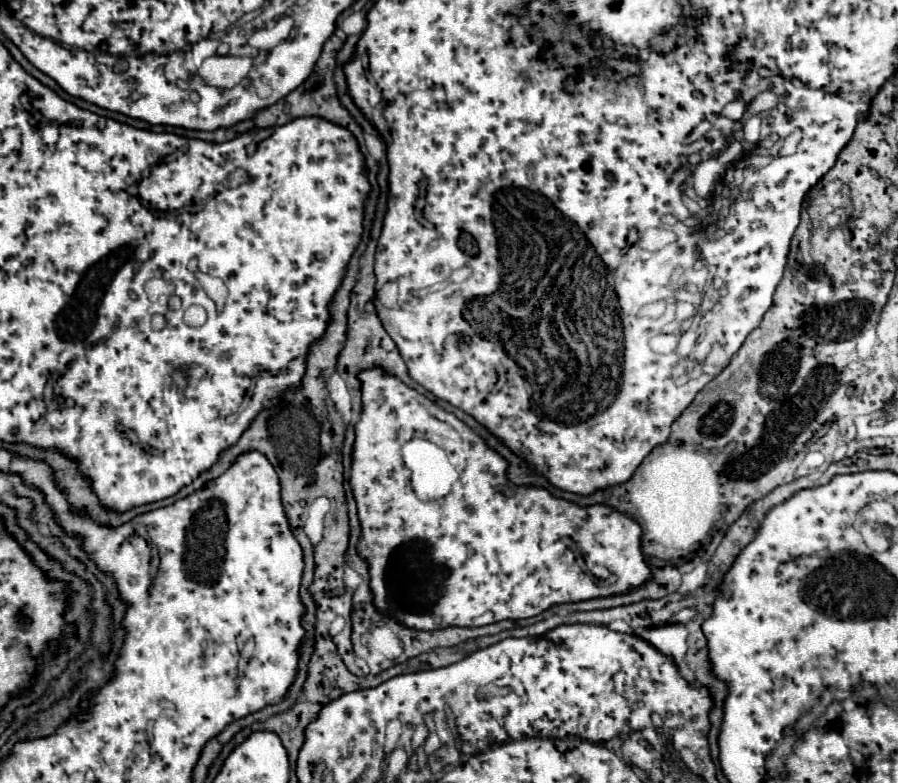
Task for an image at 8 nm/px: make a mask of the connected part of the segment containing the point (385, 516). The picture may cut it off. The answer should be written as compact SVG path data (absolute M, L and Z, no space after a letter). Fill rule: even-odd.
M372 368L364 370L358 376L362 380L362 416L360 422L356 424L356 442L354 442L354 454L352 454L352 474L350 474L350 486L354 490L354 498L358 504L358 516L362 522L362 536L360 536L360 552L368 560L370 566L370 588L374 592L374 604L376 608L398 620L400 624L416 630L436 630L436 628L446 628L446 626L486 626L492 622L500 622L506 618L518 620L518 618L530 618L538 616L540 612L548 610L554 604L562 602L580 602L580 600L590 600L590 598L600 598L600 596L612 596L612 594L622 594L632 588L638 588L646 580L652 578L650 568L644 562L642 550L640 550L640 536L642 530L640 526L626 514L594 504L588 508L580 508L572 502L566 502L562 498L554 498L542 488L524 488L524 486L514 486L506 478L506 460L490 450L480 436L476 436L464 422L460 422L454 414L438 408L434 402L430 402L426 396L418 394L416 390L408 388L404 382L398 378L386 374L382 368ZM414 434L422 434L422 438L430 438L430 442L438 442L438 446L446 446L450 450L450 462L454 462L454 468L458 470L458 486L442 498L442 502L414 502L414 494L410 494L410 482L406 482L406 470L402 470L402 462L398 462L398 442L402 438L414 438Z

